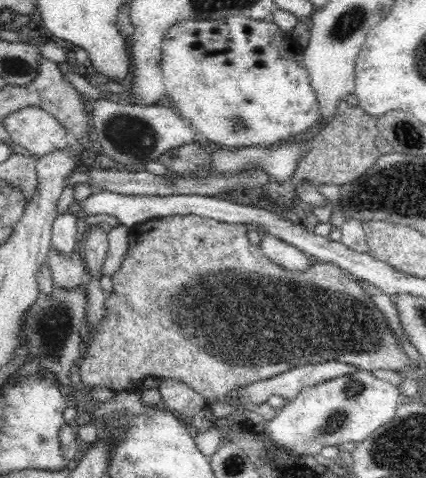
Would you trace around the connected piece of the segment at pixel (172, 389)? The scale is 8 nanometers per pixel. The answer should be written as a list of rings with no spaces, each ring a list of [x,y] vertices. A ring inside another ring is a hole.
[[[162,379],[158,383],[162,406],[174,414],[190,418],[190,425],[201,433],[216,428],[216,417],[208,411],[207,400],[176,379]]]

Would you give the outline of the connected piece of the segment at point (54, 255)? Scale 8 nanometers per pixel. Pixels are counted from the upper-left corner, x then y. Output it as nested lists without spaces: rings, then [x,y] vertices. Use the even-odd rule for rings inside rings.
[[[51,246],[47,264],[51,270],[53,284],[58,288],[77,289],[79,285],[86,283],[85,264],[76,252],[64,256]]]

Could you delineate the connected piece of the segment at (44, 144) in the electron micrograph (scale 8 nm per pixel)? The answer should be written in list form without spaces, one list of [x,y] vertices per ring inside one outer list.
[[[24,106],[11,112],[2,118],[2,125],[14,144],[19,144],[20,148],[28,150],[35,158],[67,148],[68,130],[57,118],[38,106]]]

